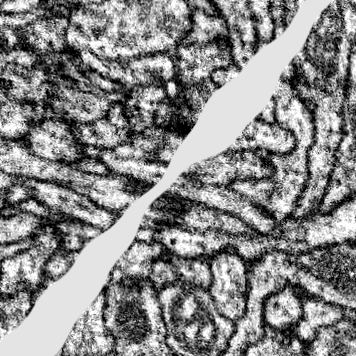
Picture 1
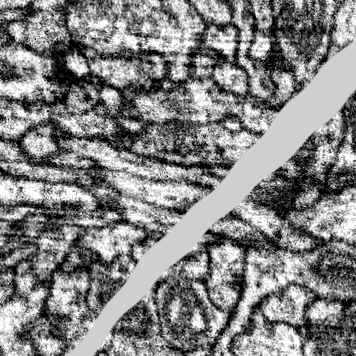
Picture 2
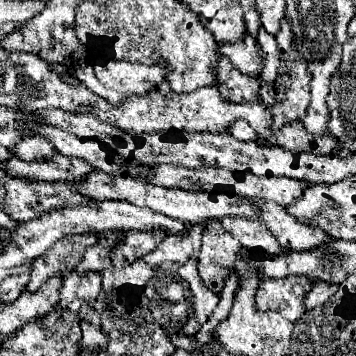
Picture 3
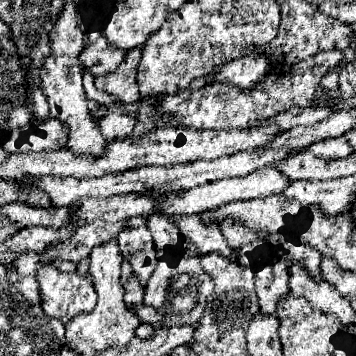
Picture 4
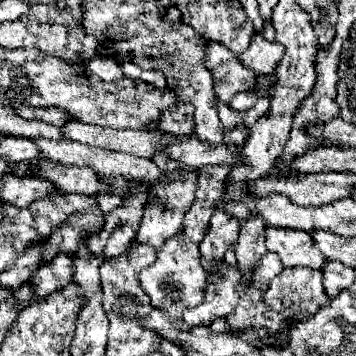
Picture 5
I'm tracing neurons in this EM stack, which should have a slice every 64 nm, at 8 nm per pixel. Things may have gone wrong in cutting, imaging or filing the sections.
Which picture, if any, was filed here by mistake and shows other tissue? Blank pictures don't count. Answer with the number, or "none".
none

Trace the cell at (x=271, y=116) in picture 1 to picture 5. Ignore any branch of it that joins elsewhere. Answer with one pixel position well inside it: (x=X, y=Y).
(x=232, y=79)

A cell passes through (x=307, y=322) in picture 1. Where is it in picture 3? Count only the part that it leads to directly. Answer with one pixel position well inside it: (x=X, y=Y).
(x=321, y=293)

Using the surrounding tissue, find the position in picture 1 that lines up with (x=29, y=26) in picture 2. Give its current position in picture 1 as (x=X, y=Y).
(x=30, y=29)

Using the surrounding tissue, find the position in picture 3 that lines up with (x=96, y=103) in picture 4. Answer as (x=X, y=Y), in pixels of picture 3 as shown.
(x=259, y=103)

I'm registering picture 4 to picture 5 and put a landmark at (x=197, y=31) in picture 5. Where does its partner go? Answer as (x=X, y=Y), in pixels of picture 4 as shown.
(x=158, y=31)

